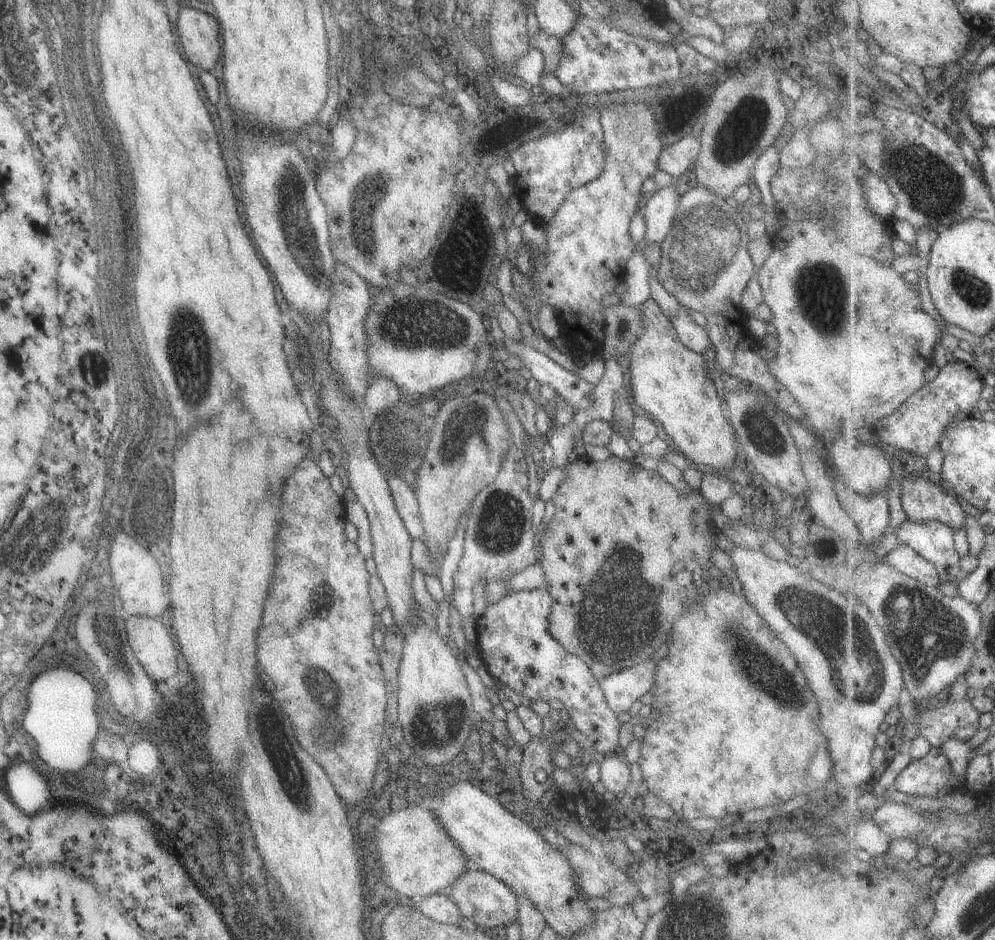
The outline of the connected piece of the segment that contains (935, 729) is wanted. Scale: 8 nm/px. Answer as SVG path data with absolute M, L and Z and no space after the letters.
M966 696L958 701L942 701L935 709L916 714L915 724L919 726L919 735L927 738L933 747L943 747L961 726L979 725L979 710Z

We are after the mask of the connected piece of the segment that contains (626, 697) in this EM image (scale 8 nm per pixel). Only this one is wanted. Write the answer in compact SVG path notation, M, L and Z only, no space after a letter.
M648 659L636 666L596 679L610 712L618 715L632 710L638 699L651 688L655 664L652 659Z

